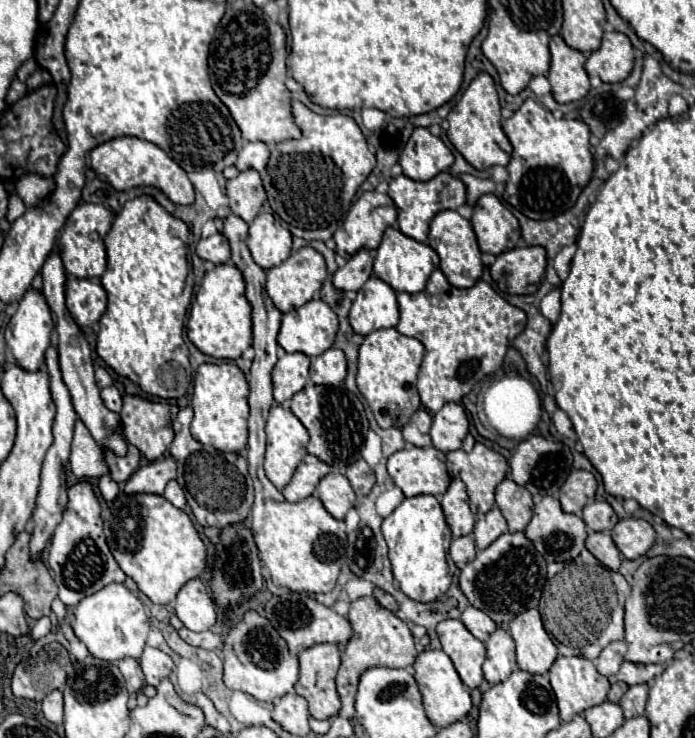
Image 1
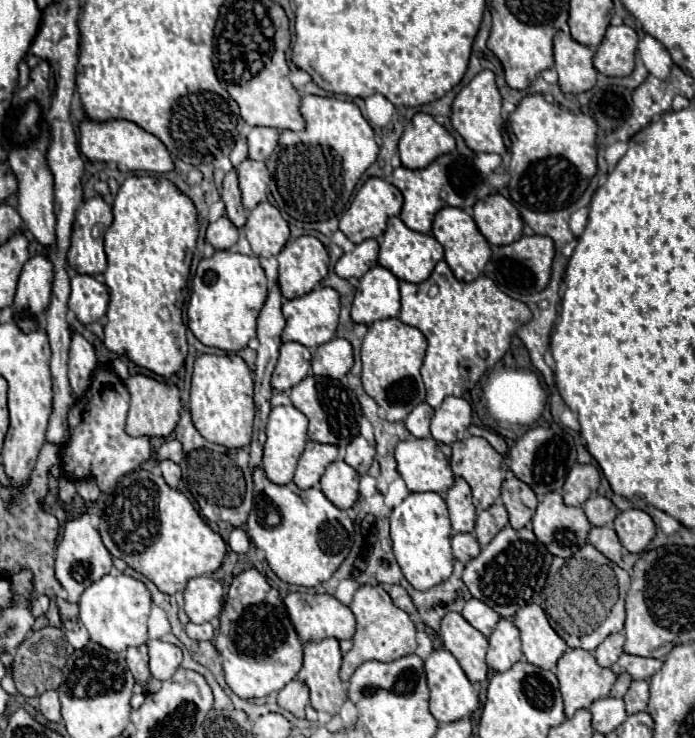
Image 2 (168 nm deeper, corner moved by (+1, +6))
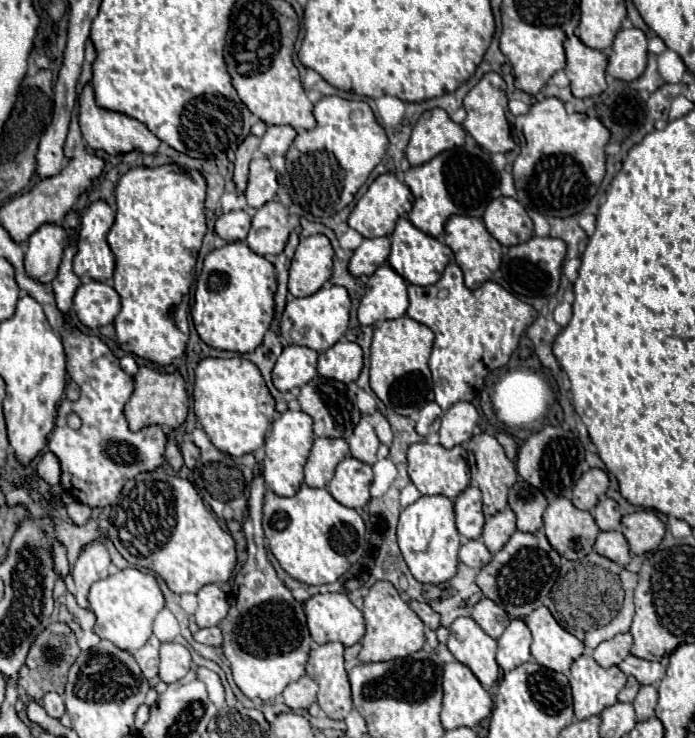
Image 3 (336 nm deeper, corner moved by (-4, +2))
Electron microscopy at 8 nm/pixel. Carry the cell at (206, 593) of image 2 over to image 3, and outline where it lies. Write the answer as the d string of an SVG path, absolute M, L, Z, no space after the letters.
M204 585L198 591L198 609L194 613L198 627L214 627L218 625L230 605L226 605L226 593L218 585Z

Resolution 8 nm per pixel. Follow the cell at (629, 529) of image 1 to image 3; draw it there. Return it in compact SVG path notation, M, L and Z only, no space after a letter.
M634 511L622 517L622 533L634 555L656 549L666 533L666 525L652 511Z

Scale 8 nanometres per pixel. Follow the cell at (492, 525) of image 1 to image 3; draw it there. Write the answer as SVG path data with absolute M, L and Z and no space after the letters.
M506 507L504 511L492 515L486 521L482 531L482 541L490 553L498 553L514 531L516 531L516 515L510 507Z

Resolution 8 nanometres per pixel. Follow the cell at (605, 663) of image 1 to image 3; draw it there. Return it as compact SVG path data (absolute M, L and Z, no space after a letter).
M620 633L608 641L602 641L594 649L592 657L600 667L612 667L612 665L618 665L630 653L630 647L632 647L632 635Z

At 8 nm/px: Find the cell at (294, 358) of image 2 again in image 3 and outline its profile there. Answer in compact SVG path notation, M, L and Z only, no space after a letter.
M284 347L272 369L272 383L278 391L292 391L306 385L316 375L318 353L308 347Z

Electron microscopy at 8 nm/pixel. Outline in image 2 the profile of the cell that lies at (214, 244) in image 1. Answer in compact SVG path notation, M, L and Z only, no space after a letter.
M221 217L215 223L209 223L207 227L207 243L213 245L215 251L223 251L223 249L231 249L239 239L239 229L227 219Z

